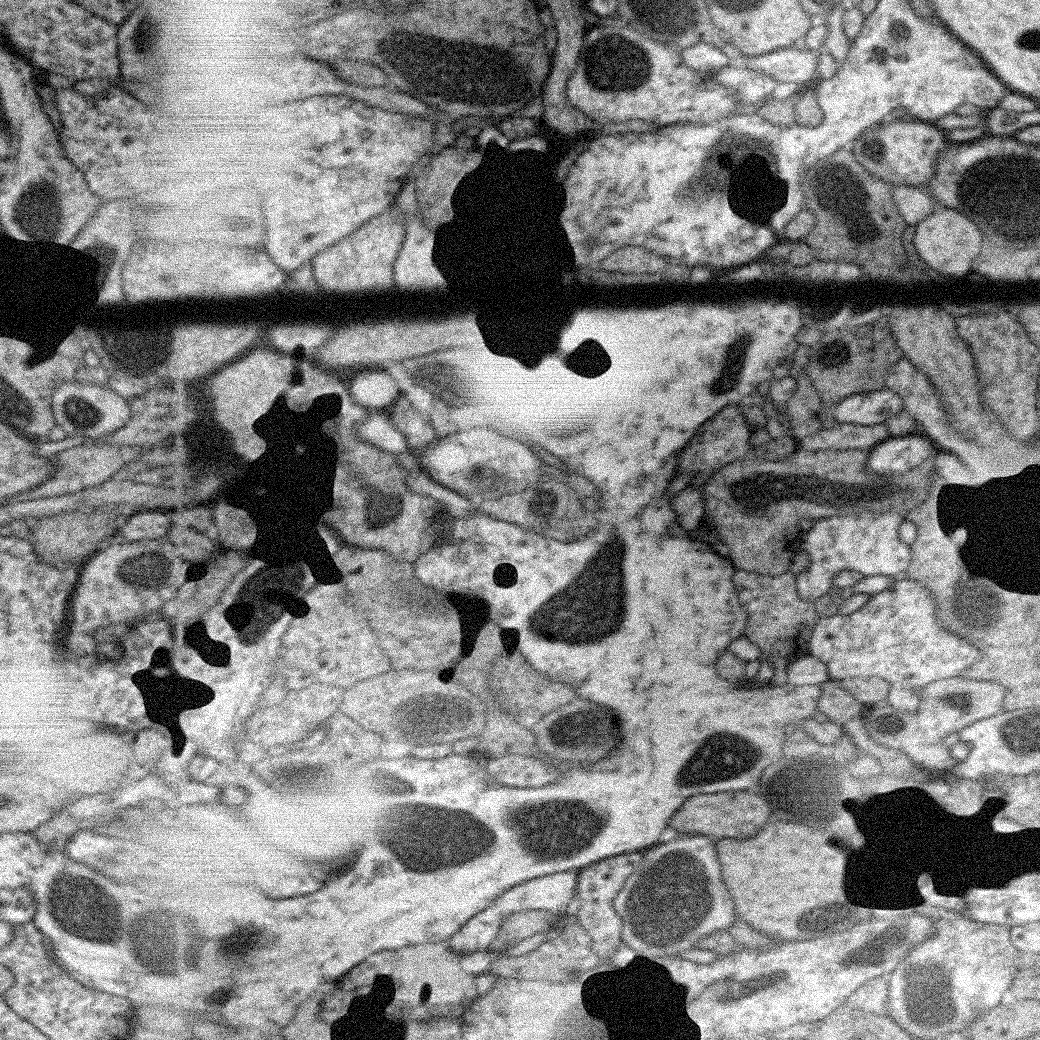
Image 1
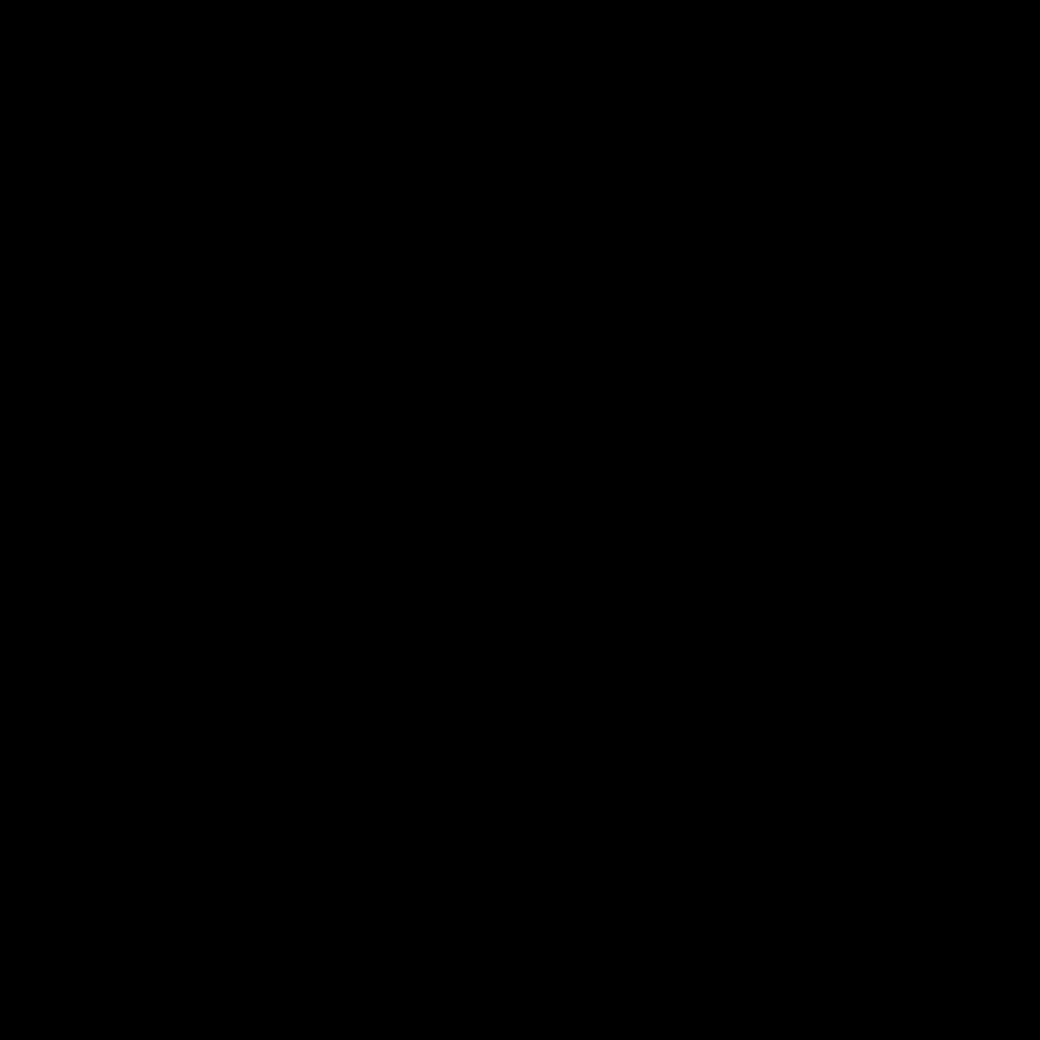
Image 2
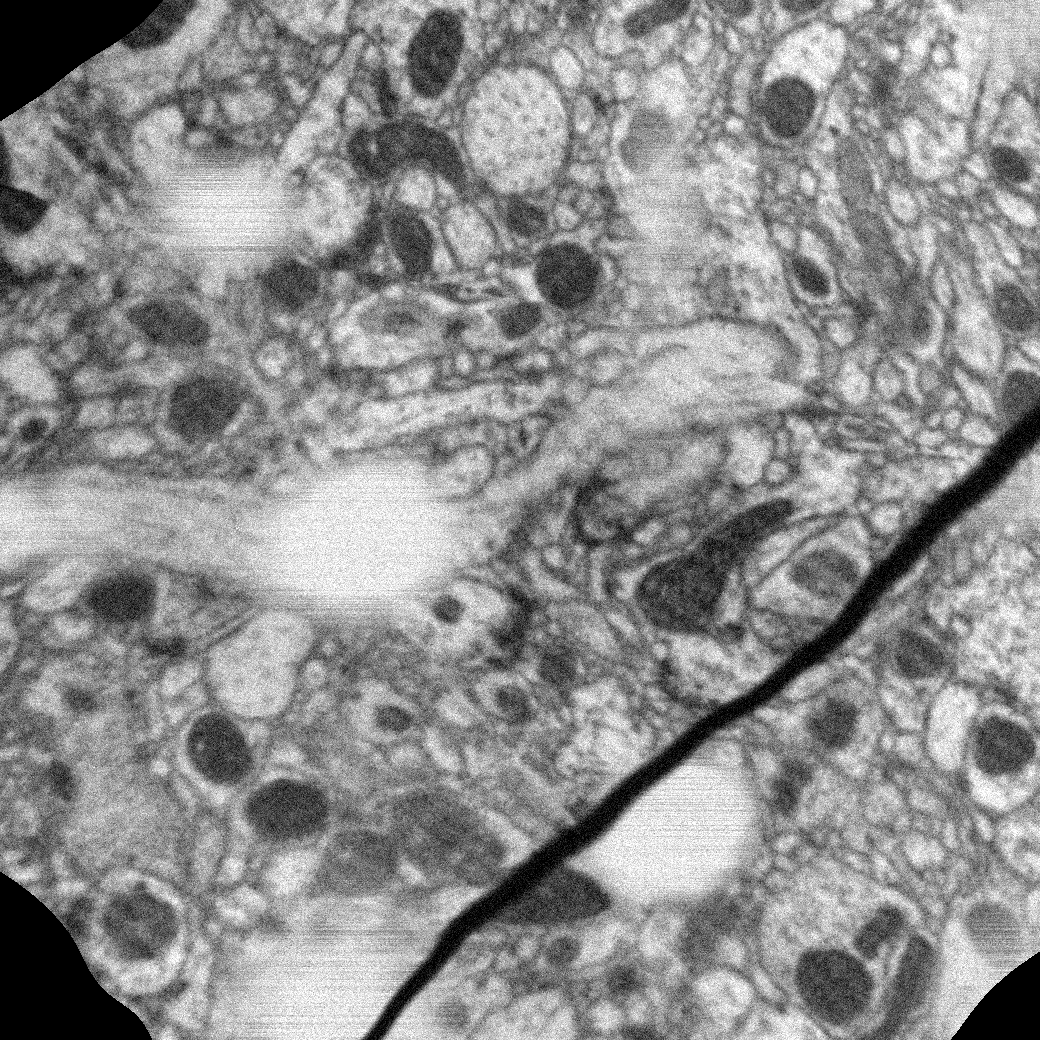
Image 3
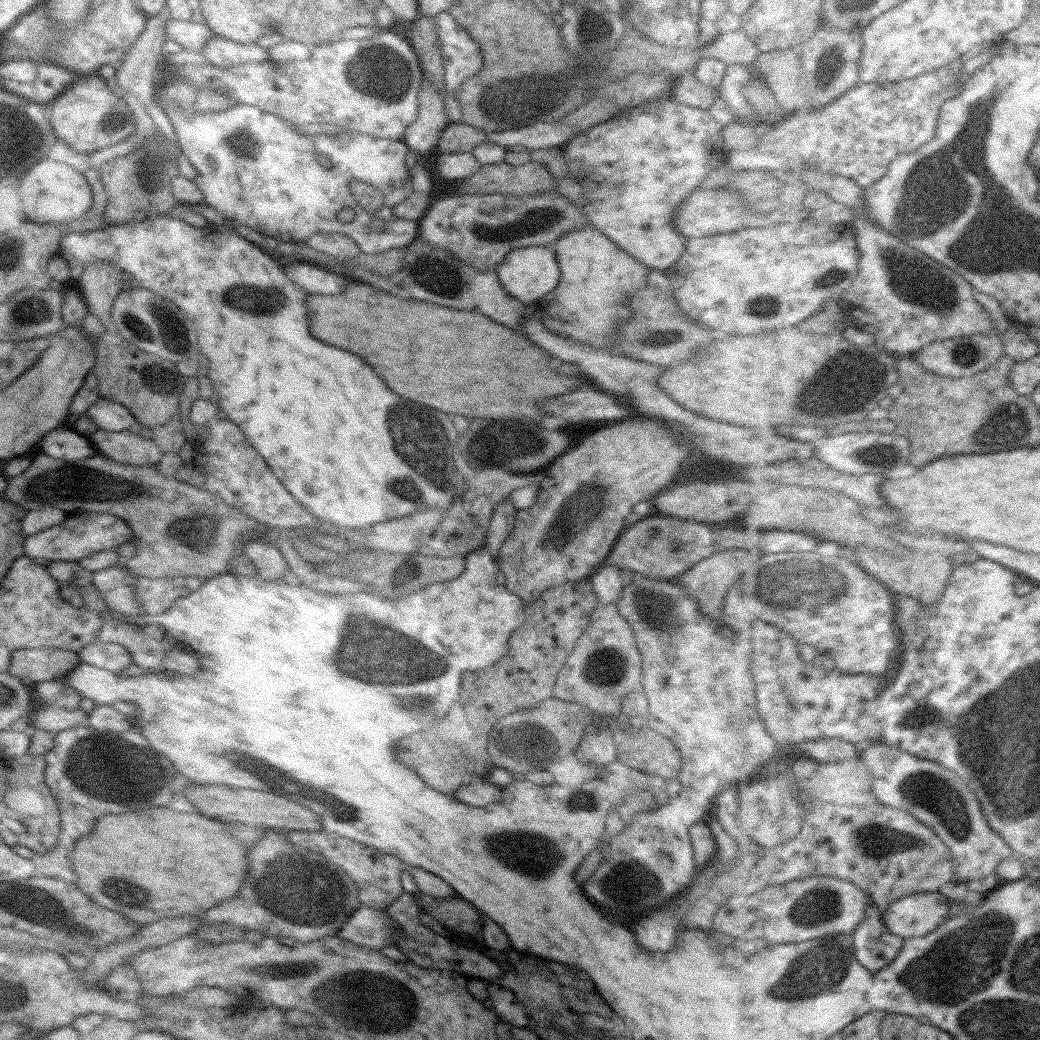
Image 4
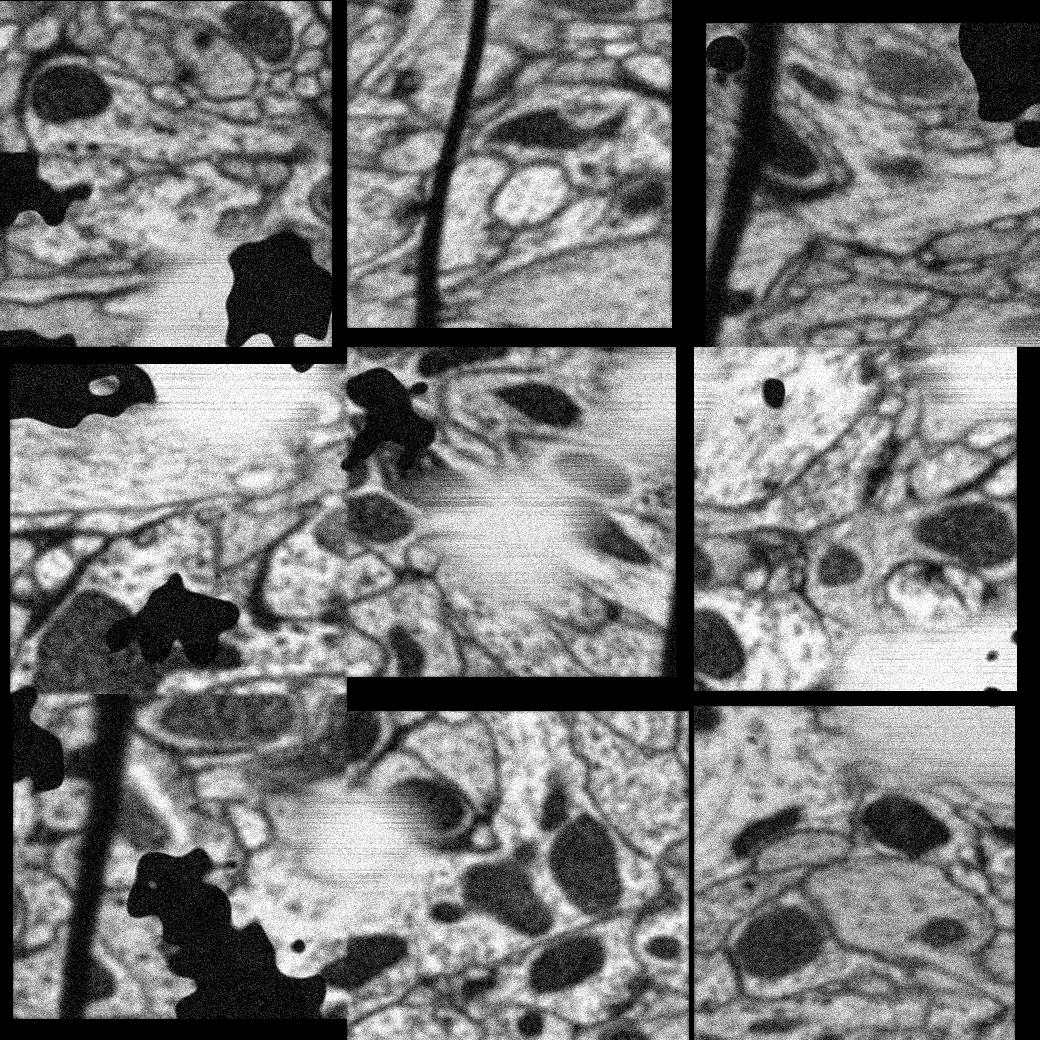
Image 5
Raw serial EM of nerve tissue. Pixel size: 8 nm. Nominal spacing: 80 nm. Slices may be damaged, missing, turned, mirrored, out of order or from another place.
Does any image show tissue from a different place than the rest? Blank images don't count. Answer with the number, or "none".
3

